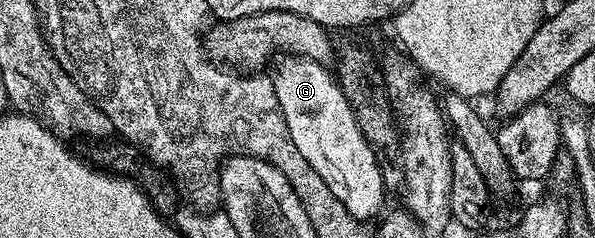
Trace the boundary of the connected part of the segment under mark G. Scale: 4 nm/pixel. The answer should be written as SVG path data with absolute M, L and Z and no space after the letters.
M293 55L283 56L281 60L272 72L272 80L278 105L288 123L290 141L308 159L312 171L328 182L332 195L340 199L344 208L358 221L369 222L369 217L383 212L382 200L388 196L388 190L382 182L376 155L356 123L342 86L321 61Z

